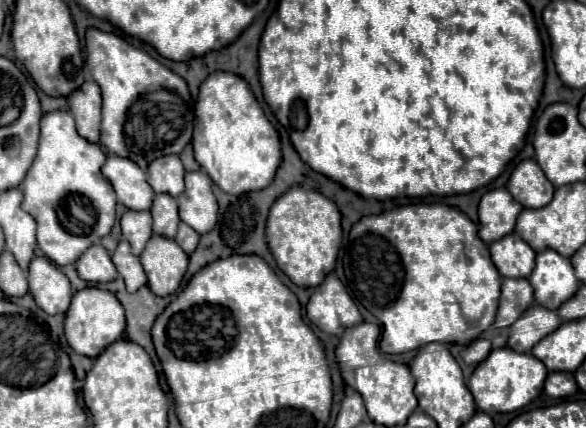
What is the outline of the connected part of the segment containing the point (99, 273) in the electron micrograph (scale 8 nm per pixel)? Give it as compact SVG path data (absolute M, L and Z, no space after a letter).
M90 246L80 260L76 262L76 270L82 280L86 282L110 282L118 276L110 254L104 246Z

